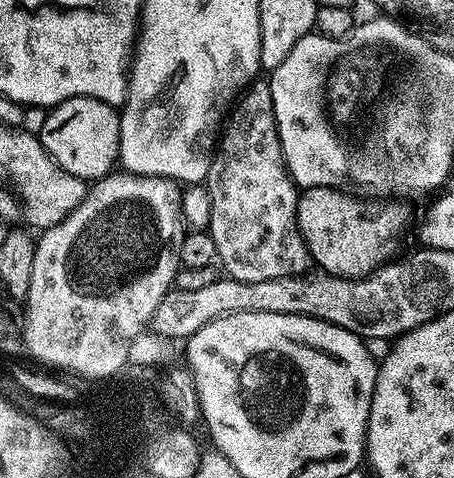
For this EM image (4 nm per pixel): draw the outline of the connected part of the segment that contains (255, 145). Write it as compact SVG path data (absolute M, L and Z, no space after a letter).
M266 79L252 80L235 101L211 158L205 187L213 202L209 231L217 246L217 259L223 264L223 271L230 279L265 282L274 276L297 276L308 271L307 247L296 220L300 189L292 183L282 160L279 132L275 129L273 94Z

